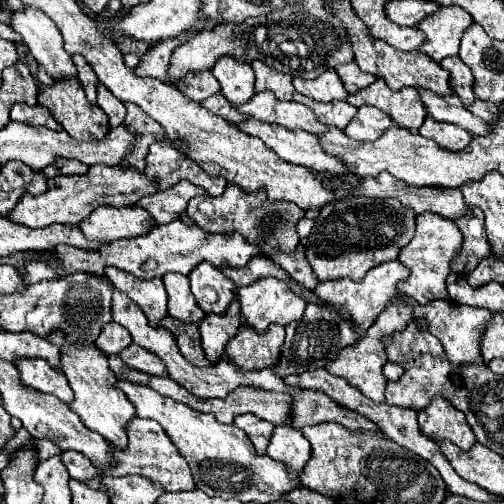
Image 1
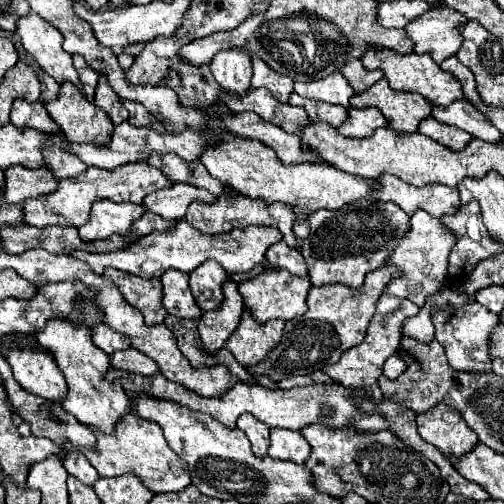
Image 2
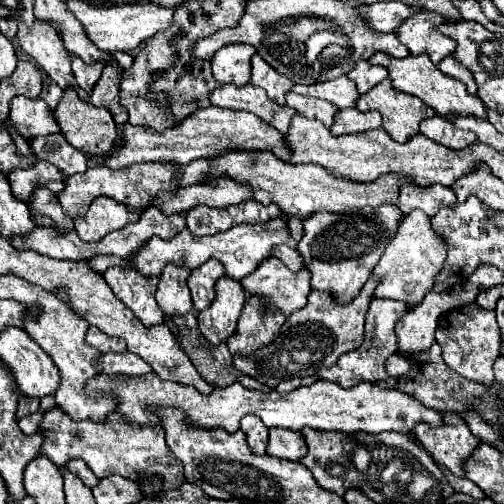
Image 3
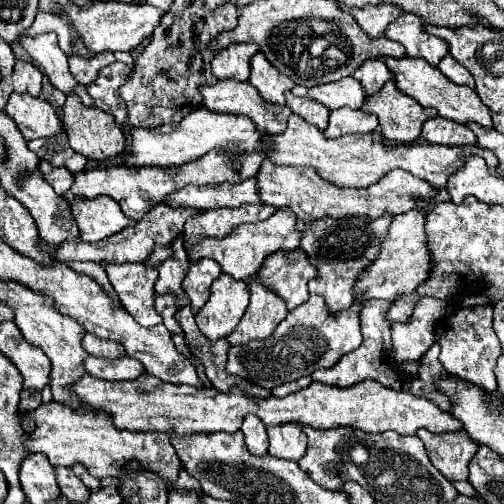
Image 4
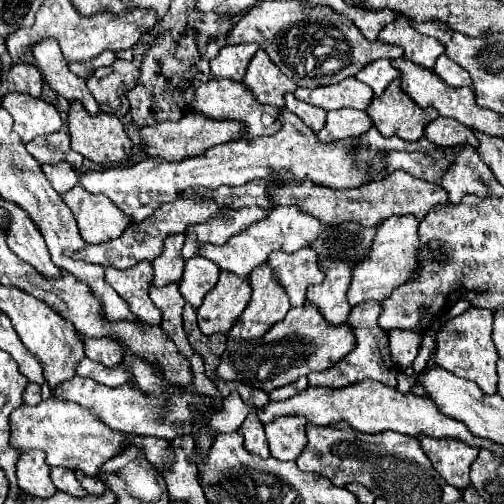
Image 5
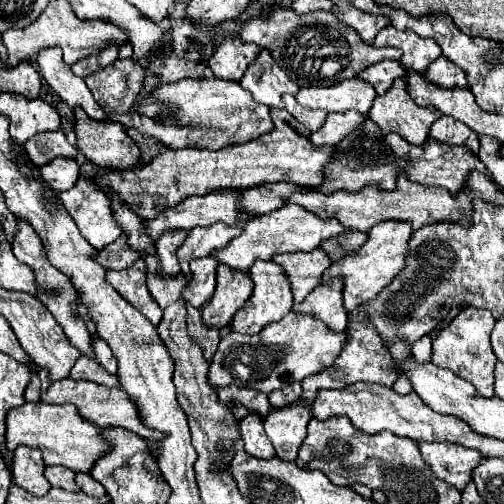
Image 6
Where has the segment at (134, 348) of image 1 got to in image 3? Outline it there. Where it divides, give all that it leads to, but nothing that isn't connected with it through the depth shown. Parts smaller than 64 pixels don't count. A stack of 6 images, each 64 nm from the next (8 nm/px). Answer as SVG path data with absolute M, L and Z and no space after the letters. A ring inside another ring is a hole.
M108 352L100 356L100 366L104 374L126 374L126 376L142 376L152 372L152 368L148 366L148 362L144 362L140 356L136 356L134 352Z

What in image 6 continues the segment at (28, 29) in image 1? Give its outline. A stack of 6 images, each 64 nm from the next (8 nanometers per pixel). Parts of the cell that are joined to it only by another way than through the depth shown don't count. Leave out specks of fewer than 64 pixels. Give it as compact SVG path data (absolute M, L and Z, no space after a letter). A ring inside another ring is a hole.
M44 48L38 52L36 56L40 74L44 76L44 80L50 84L50 88L68 102L70 108L82 106L86 110L86 114L94 120L104 120L106 114L100 108L100 104L94 100L92 92L88 90L86 82L78 76L72 74L70 66L64 64L62 60L62 52L60 48Z

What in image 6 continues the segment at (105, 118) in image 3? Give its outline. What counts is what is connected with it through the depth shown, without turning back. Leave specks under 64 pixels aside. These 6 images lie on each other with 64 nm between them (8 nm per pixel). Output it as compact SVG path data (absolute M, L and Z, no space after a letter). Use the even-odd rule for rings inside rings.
M82 108L74 110L74 132L76 132L76 146L78 150L96 166L106 170L126 170L134 164L138 164L140 150L136 142L124 132L120 122L112 120L94 120L90 118Z

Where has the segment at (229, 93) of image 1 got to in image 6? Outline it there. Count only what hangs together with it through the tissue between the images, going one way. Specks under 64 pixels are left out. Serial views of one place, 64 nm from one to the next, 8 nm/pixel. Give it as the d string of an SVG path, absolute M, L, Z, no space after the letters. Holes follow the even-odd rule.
M236 36L224 38L222 44L212 54L212 58L208 60L208 66L214 72L214 76L238 82L244 76L246 68L256 58L256 54L260 54L260 46L242 42Z

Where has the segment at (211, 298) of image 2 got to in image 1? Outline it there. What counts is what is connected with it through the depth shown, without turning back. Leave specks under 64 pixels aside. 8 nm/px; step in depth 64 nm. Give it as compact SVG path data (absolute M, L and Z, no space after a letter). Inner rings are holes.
M200 262L190 274L192 294L206 314L224 314L234 302L236 284L210 262Z

